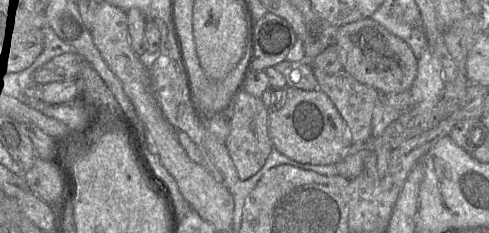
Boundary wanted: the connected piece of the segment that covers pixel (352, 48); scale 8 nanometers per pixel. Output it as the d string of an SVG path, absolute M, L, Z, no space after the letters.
M371 17L338 28L335 43L340 49L342 68L358 82L376 89L381 95L410 90L417 75L417 61L409 45L390 33Z

